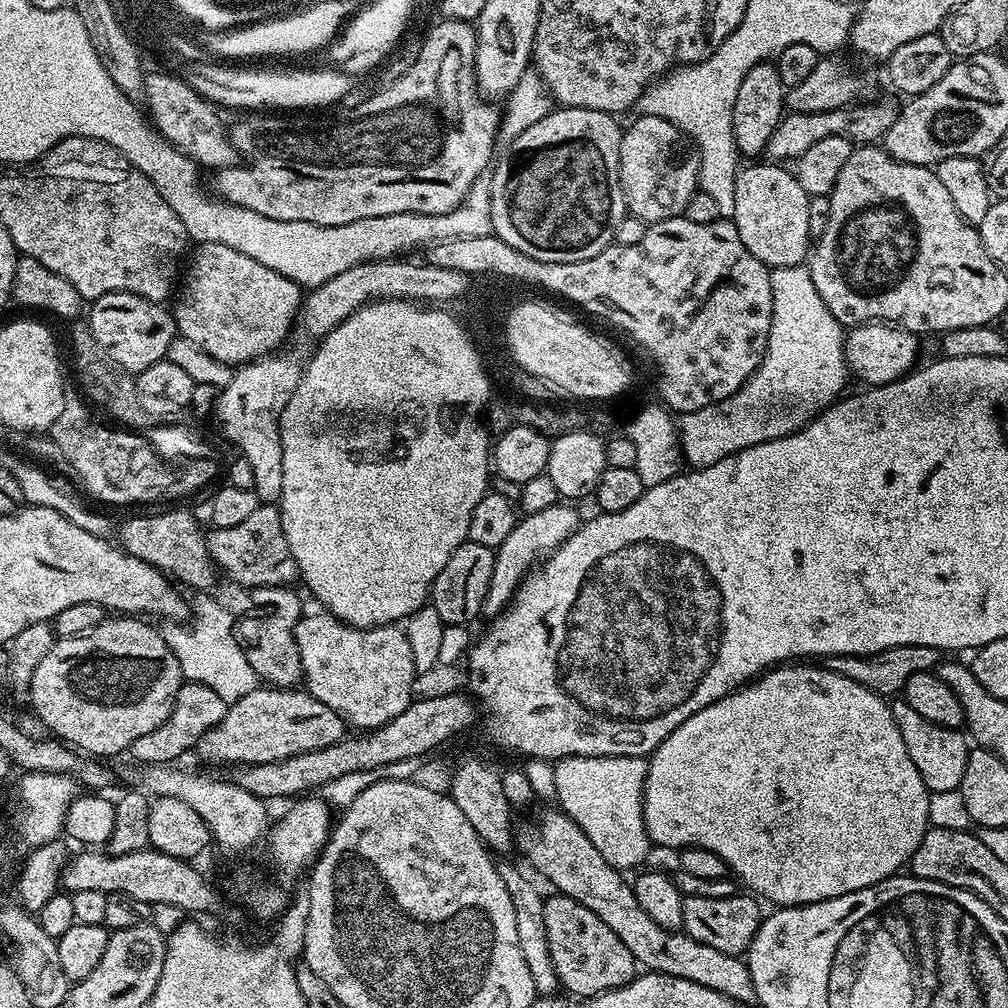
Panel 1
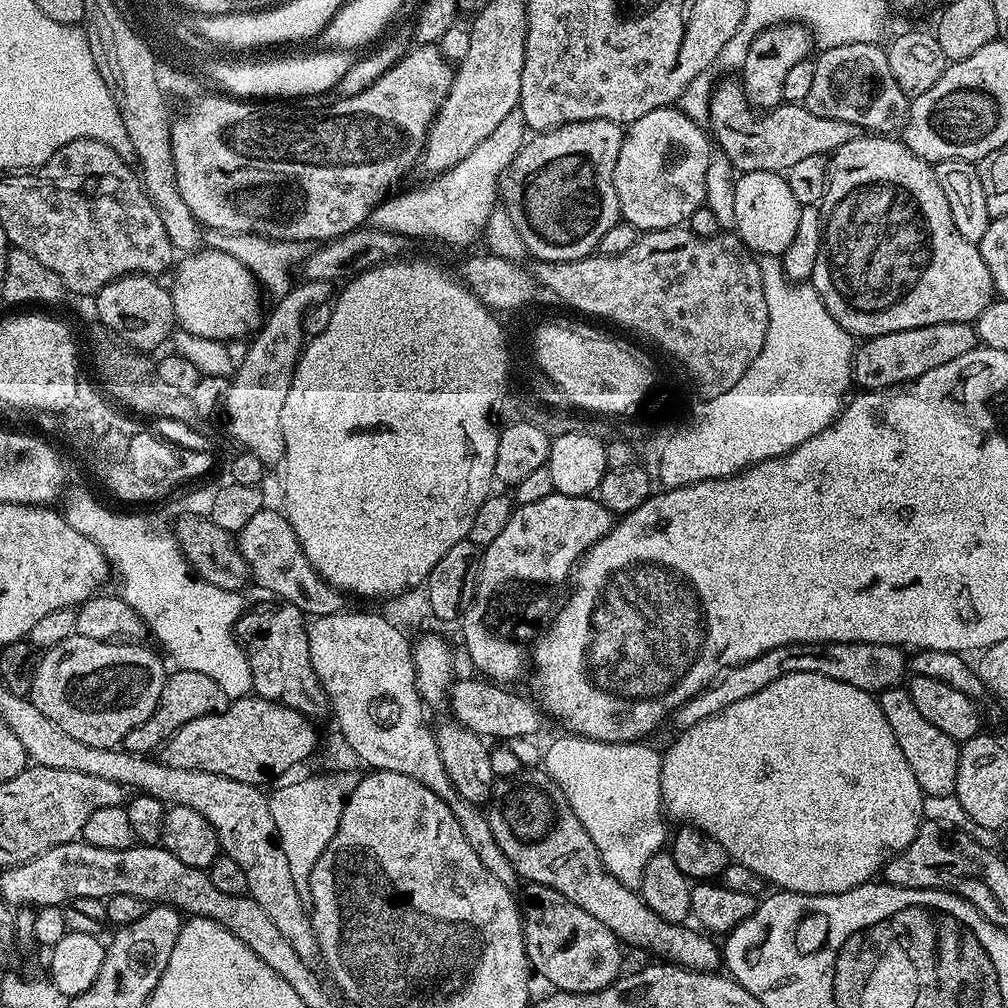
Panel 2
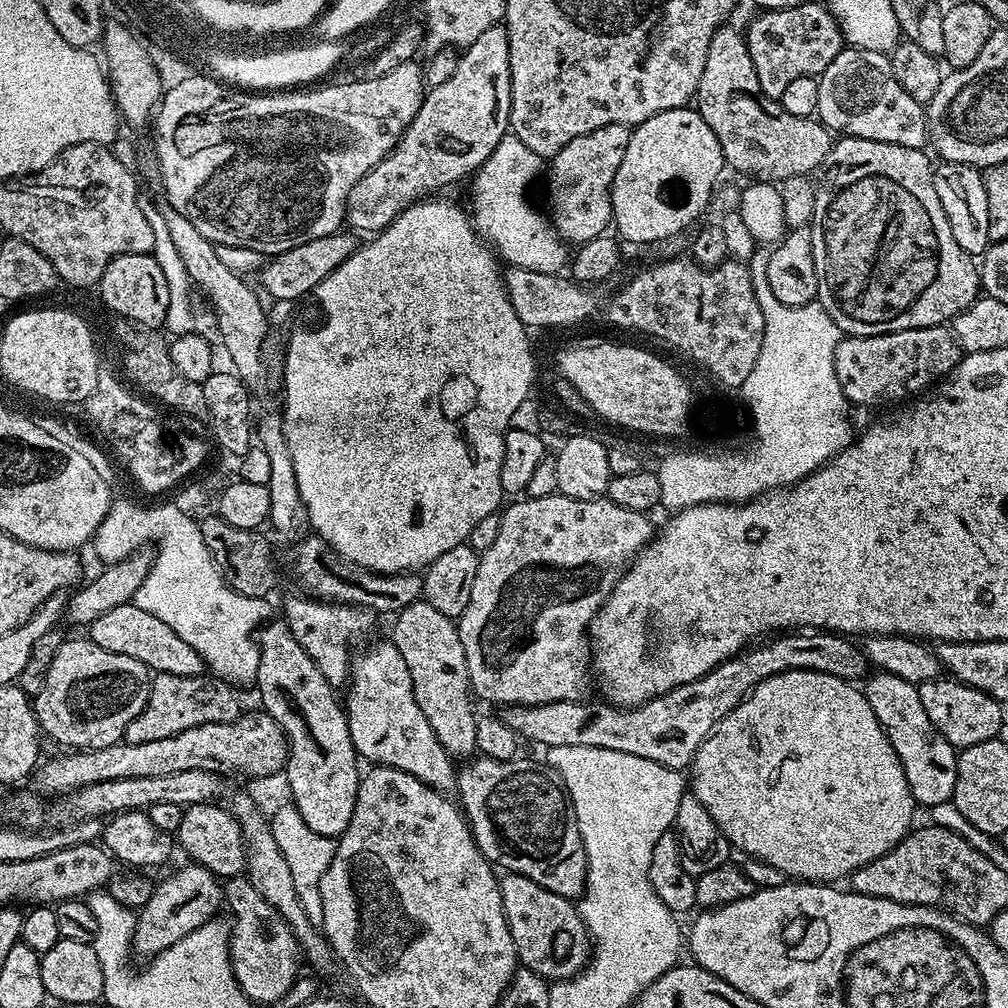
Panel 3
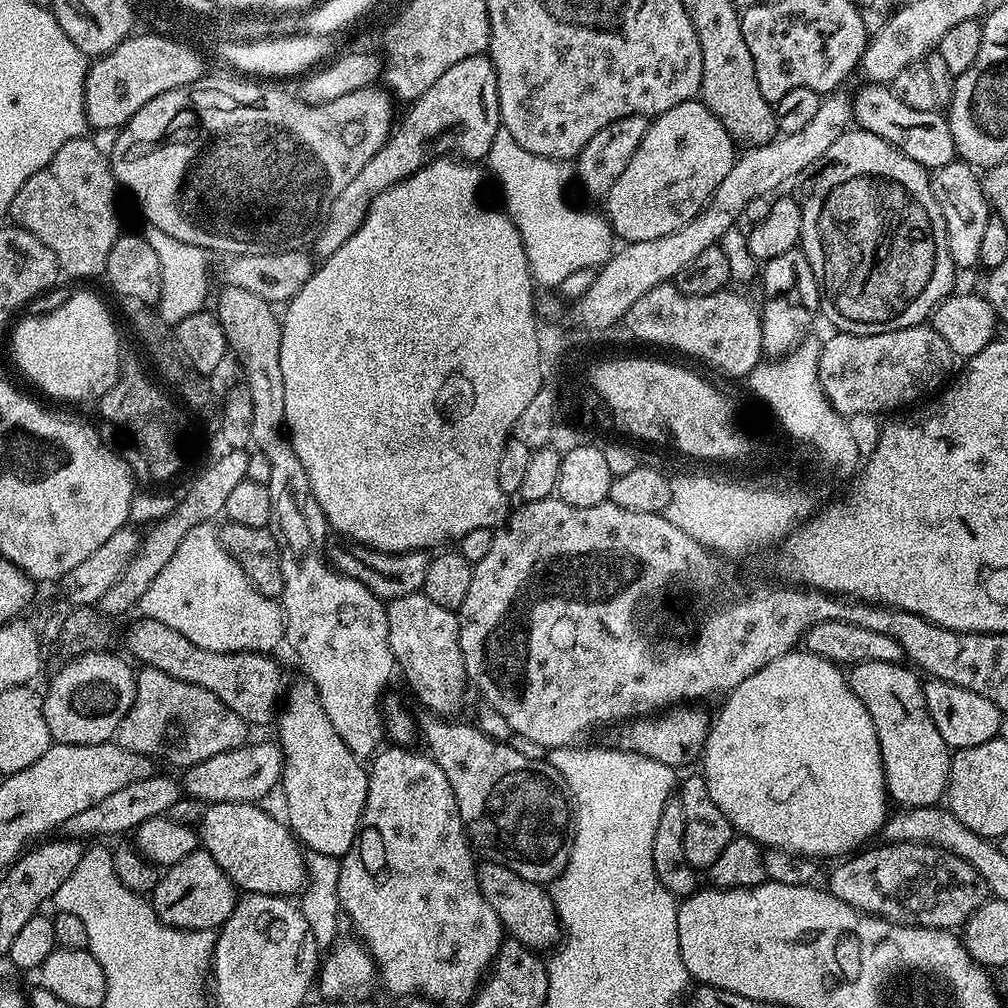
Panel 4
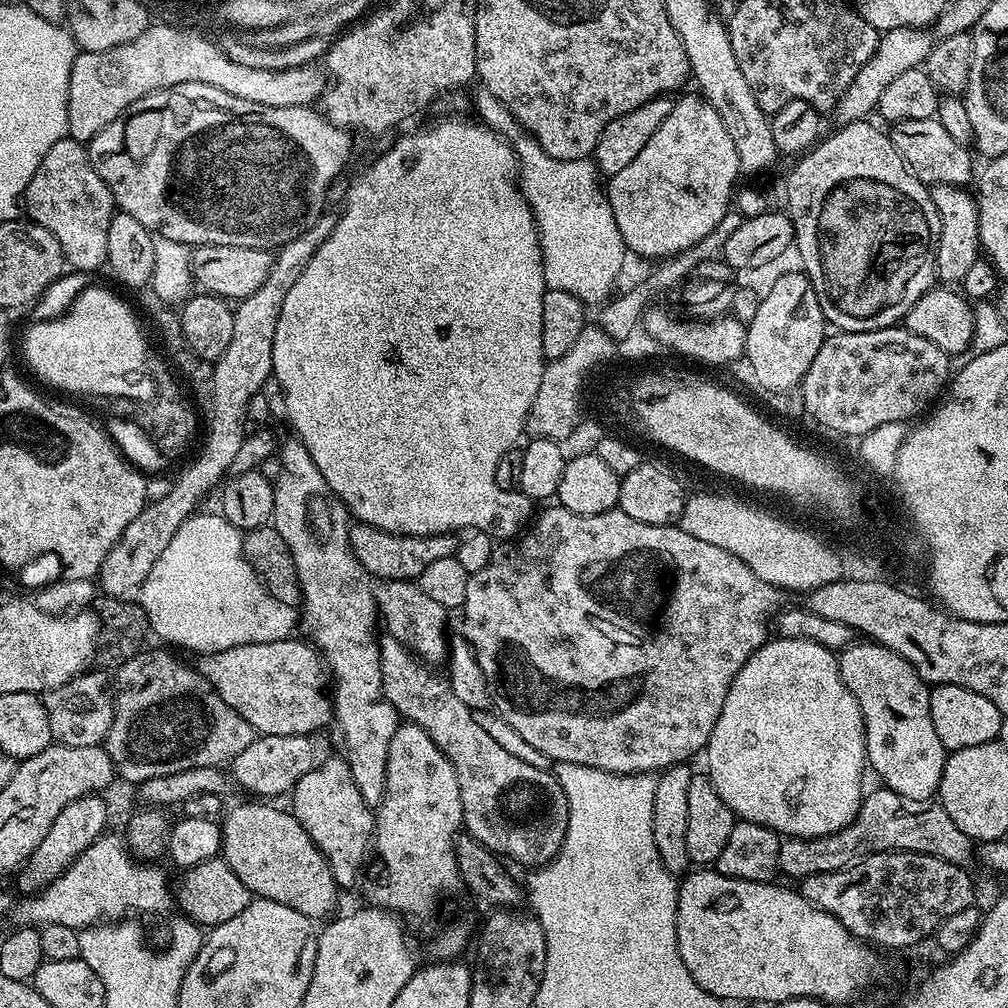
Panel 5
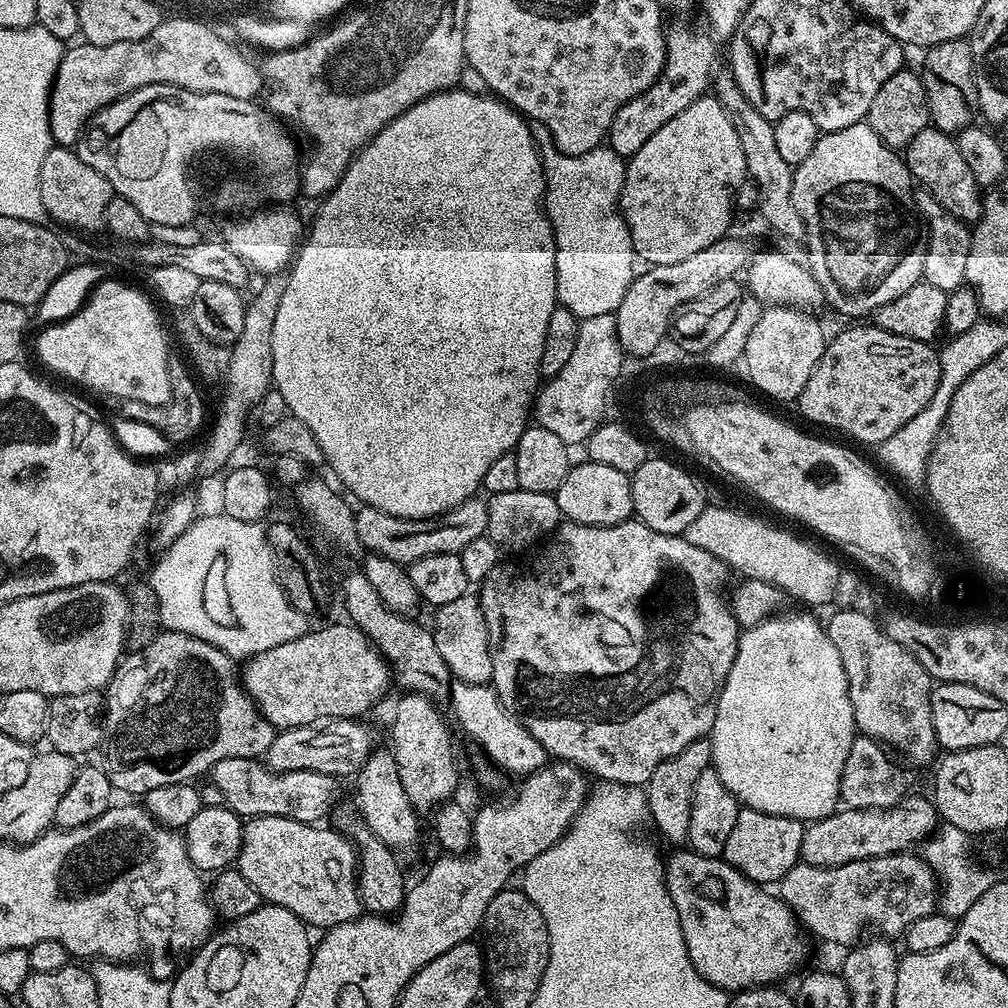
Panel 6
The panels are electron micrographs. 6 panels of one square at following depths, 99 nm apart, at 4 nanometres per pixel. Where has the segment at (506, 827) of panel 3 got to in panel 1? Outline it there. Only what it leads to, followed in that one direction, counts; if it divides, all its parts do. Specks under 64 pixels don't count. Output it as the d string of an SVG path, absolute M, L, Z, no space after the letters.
M563 810L555 811L546 813L537 828L528 824L521 832L519 829L518 848L524 851L533 870L541 872L556 887L553 889L559 895L574 898L574 902L598 914L598 918L602 918L602 922L606 922L606 926L626 942L626 950L630 950L641 969L698 982L698 986L718 990L742 1006L756 1000L750 970L740 956L722 954L722 950L714 950L714 946L706 946L683 931L668 932L658 926L650 914L638 906L631 883L627 879L624 881L620 877L623 875L608 864L602 854L598 854L598 846L582 834L579 824L574 823Z

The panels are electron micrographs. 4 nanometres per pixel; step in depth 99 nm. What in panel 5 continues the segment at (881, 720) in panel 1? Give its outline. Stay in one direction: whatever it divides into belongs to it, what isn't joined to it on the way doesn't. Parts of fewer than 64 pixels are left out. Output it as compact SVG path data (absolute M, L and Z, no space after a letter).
M772 638L749 658L746 666L742 666L742 670L738 670L738 674L726 694L726 702L722 702L722 714L718 714L718 722L714 722L714 730L708 739L706 775L712 779L714 790L718 790L718 798L722 798L722 802L726 802L726 806L730 806L730 810L739 819L749 820L758 826L766 826L770 830L779 832L784 838L801 836L803 840L809 840L834 834L845 828L856 817L856 813L860 811L862 799L860 787L864 784L867 755L868 751L864 745L862 710L858 710L858 702L854 698L854 694L850 694L850 690L842 682L837 653L831 652L826 646L818 646L818 642Z

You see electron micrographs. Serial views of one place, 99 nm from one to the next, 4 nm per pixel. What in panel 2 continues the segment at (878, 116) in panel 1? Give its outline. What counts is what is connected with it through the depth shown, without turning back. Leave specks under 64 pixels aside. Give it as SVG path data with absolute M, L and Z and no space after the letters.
M724 79L728 80L721 84L719 81L712 89L707 121L712 124L710 134L715 145L737 173L766 170L784 174L802 158L811 158L814 154L828 156L861 135L862 130L857 124L838 122L834 118L818 118L818 114L810 114L810 110L800 104L785 102L761 115L748 103L744 85L739 79Z

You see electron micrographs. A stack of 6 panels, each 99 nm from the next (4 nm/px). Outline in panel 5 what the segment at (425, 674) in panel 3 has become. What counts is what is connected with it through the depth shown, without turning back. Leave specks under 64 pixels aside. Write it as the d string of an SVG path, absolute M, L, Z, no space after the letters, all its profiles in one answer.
M381 580L375 585L376 610L386 627L387 635L398 638L412 652L429 666L440 666L450 656L450 635L448 636L449 613L438 602L426 595L419 583L407 580Z

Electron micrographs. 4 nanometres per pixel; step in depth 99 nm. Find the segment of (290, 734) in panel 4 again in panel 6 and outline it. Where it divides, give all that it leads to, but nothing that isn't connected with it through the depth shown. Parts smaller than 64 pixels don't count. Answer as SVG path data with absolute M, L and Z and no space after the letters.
M337 807L334 812L334 827L337 832L347 836L352 841L358 857L358 887L360 890L361 905L369 913L377 916L391 917L400 911L404 906L404 894L406 883L404 884L404 872L400 869L397 853L387 848L384 843L375 836L366 826L366 822L360 817L359 811L355 807Z

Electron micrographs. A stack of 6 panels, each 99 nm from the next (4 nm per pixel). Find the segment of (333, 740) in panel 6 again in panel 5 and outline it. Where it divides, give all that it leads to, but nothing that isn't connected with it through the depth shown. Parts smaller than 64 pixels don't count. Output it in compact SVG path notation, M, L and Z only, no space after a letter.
M313 734L310 736L261 736L257 735L255 740L242 750L230 762L230 776L236 780L248 792L253 792L256 798L276 798L291 793L292 787L302 778L302 774L310 774L322 762L328 760L330 749L328 740L324 734Z

